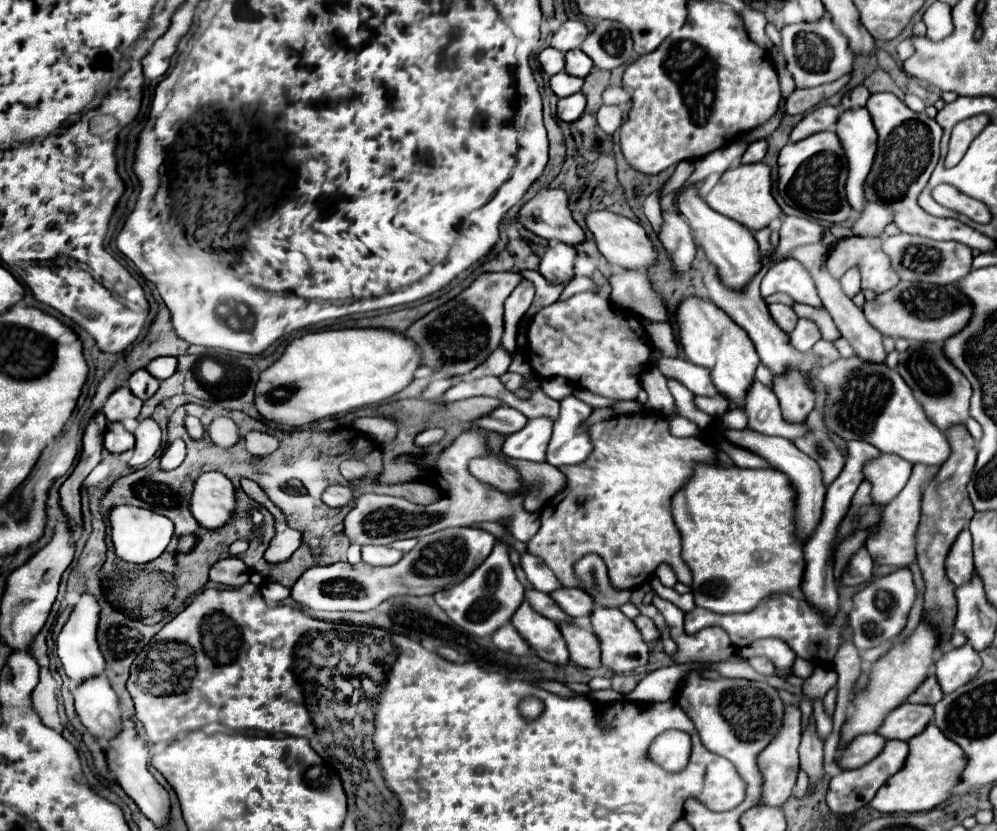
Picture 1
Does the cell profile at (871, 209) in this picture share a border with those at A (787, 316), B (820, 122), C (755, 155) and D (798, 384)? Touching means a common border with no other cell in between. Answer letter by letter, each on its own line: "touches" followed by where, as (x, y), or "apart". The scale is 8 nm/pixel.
A: apart
B: apart
C: apart
D: apart

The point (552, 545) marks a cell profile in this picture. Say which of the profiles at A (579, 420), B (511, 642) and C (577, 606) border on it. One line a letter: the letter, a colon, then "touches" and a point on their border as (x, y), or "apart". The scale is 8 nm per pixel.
A: touches (588, 456)
B: apart
C: touches (572, 586)

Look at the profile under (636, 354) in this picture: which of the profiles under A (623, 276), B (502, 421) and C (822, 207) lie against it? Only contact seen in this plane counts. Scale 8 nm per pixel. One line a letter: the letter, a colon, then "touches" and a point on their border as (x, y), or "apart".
A: touches (622, 310)
B: apart
C: apart

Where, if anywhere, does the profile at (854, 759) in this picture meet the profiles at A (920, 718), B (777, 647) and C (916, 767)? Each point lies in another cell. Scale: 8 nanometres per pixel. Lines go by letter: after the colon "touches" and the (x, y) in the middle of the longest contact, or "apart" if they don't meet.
A: touches (882, 735)
B: apart
C: apart

